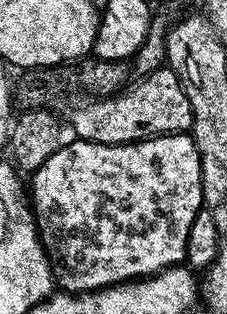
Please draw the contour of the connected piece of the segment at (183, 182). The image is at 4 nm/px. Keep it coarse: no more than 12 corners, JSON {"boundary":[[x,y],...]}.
{"boundary":[[188,133],[72,139],[31,174],[53,282],[179,265],[202,213]]}

